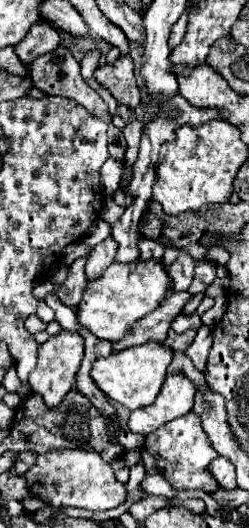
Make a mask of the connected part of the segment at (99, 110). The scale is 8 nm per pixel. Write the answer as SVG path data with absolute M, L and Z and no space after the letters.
M57 47L53 53L45 53L41 57L37 57L31 65L31 77L33 77L33 83L35 87L43 89L45 93L49 95L63 95L63 97L71 97L75 99L79 105L83 105L91 115L107 121L111 125L111 115L107 111L107 105L105 101L99 97L97 91L93 91L85 79L81 77L81 67L79 67L79 61L71 55L71 51L67 47Z

